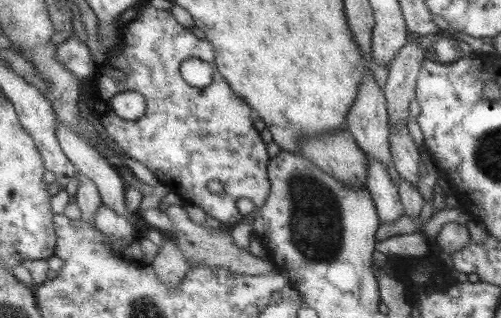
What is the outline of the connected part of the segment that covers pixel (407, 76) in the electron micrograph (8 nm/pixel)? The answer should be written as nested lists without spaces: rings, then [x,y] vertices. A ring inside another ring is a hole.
[[[415,35],[414,40],[407,42],[391,60],[384,89],[390,128],[402,128],[410,118],[408,106],[415,99],[418,74],[424,59],[421,36]]]

